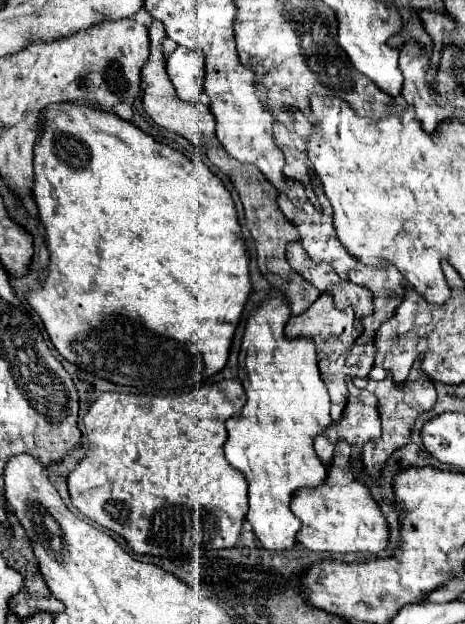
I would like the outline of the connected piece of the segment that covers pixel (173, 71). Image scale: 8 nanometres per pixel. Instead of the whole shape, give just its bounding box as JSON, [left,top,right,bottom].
[167,46,205,104]

